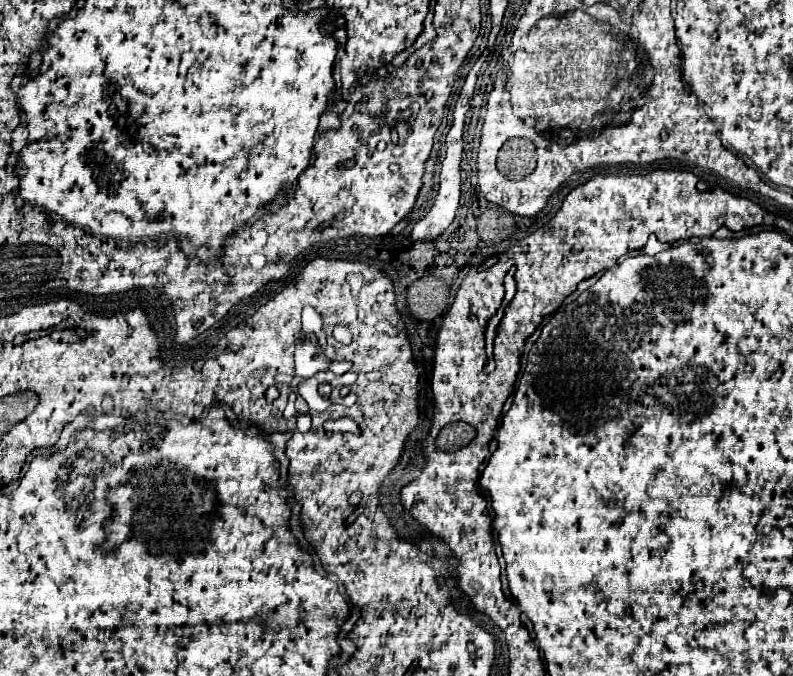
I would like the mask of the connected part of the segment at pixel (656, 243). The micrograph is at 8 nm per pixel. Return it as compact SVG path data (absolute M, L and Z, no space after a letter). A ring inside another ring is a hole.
M651 235L648 239L647 245L639 251L636 251L635 253L645 253L648 255L655 255L661 251L667 250L671 245L667 243L661 243L655 235Z

